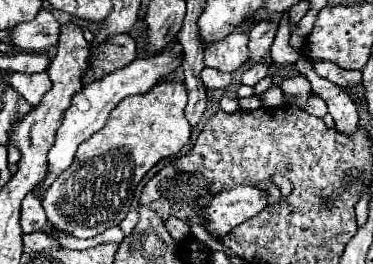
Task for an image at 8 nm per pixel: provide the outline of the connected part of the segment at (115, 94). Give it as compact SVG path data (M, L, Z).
M175 40L173 48L163 50L151 58L137 58L127 68L121 68L119 72L111 72L111 74L103 76L101 80L91 82L79 94L75 94L71 100L71 106L63 112L61 126L57 128L57 134L55 134L57 136L55 144L49 150L49 168L47 168L49 172L47 172L45 180L41 184L37 184L35 196L43 196L43 188L47 188L47 184L51 184L51 180L55 180L55 176L59 172L63 172L67 166L71 166L79 144L85 142L99 128L103 128L103 124L107 122L107 116L111 114L111 108L115 108L115 104L119 104L125 96L131 96L131 94L147 94L155 84L169 78L181 64L183 64L183 46L179 40Z

